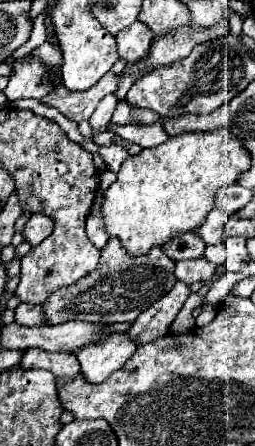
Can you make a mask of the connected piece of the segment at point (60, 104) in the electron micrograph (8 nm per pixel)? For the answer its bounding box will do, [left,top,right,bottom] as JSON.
[40,73,120,123]

